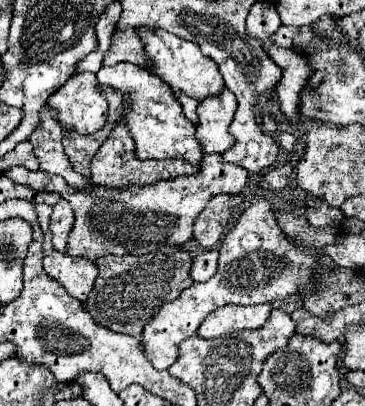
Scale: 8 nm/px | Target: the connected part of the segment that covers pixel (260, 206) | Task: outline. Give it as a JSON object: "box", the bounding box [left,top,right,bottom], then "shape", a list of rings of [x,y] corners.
{"box":[142,195,320,369],"shape":[[[256,195],[242,211],[238,221],[226,233],[220,245],[220,265],[212,279],[204,283],[192,283],[172,303],[166,303],[160,313],[150,319],[142,331],[142,343],[148,361],[156,369],[168,369],[178,355],[182,339],[196,335],[198,325],[216,307],[234,305],[258,305],[286,299],[292,293],[300,293],[310,285],[310,279],[320,265],[320,259],[306,249],[298,249],[286,235],[274,225],[272,201],[266,195]]]}

